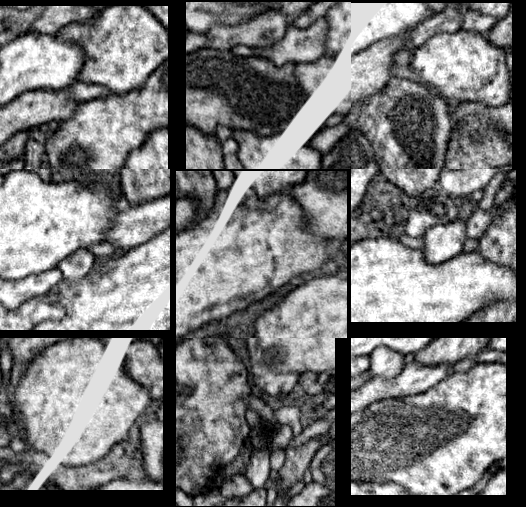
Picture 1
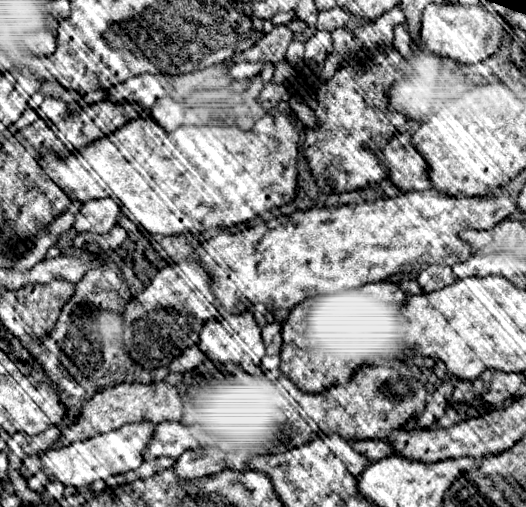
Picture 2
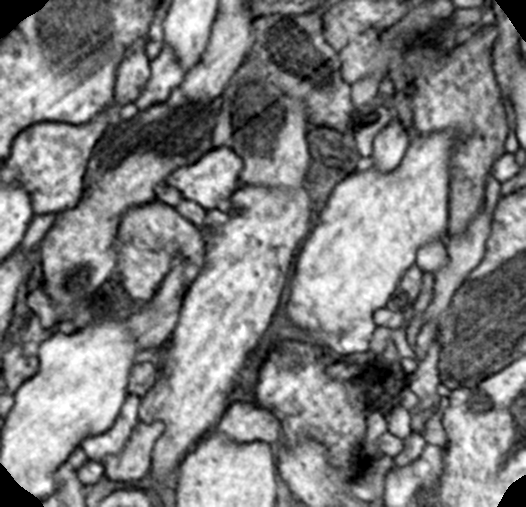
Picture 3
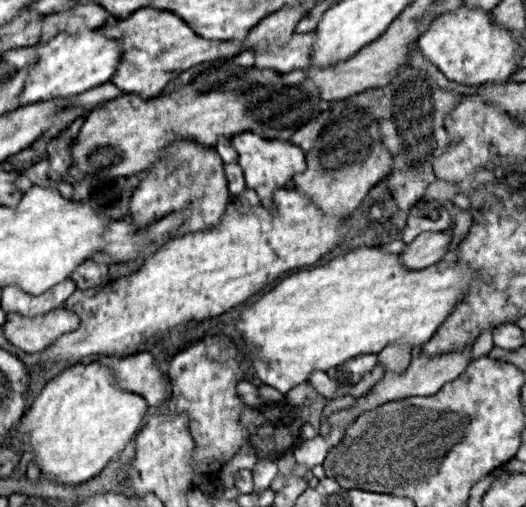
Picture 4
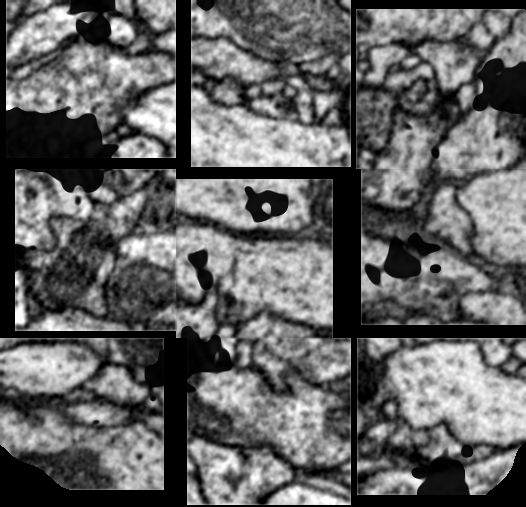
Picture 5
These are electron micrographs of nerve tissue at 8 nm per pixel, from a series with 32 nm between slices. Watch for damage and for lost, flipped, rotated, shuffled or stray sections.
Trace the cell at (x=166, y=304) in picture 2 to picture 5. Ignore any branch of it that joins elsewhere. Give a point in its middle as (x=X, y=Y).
(x=152, y=269)

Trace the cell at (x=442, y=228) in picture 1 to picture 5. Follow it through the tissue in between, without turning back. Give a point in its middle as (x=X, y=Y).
(x=132, y=149)

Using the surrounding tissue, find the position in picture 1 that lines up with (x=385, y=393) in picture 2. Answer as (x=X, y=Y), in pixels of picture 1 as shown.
(x=88, y=150)

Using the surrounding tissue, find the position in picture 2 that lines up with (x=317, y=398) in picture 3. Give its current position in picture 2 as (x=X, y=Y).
(x=348, y=125)

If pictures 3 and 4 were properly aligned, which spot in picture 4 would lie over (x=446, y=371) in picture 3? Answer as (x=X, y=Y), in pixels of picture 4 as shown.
(x=333, y=459)

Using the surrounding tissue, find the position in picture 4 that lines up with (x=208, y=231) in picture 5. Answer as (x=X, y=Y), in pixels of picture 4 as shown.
(x=311, y=257)

